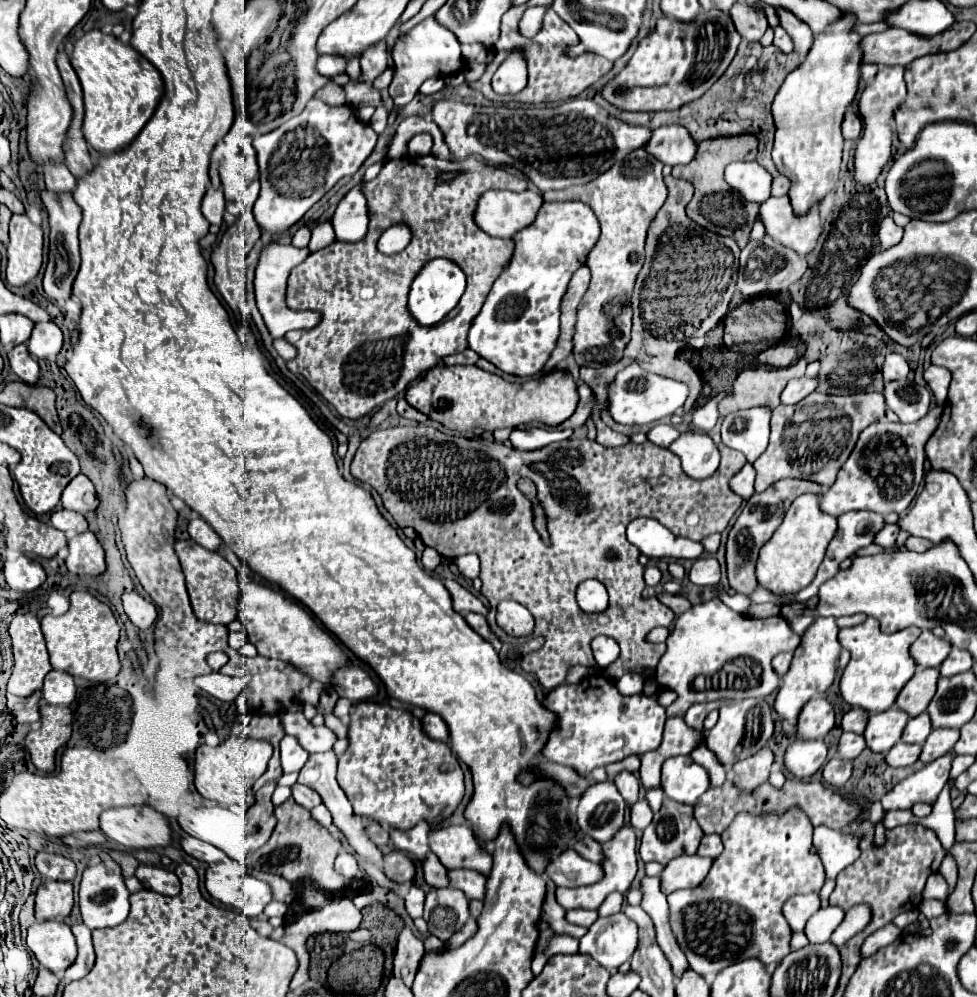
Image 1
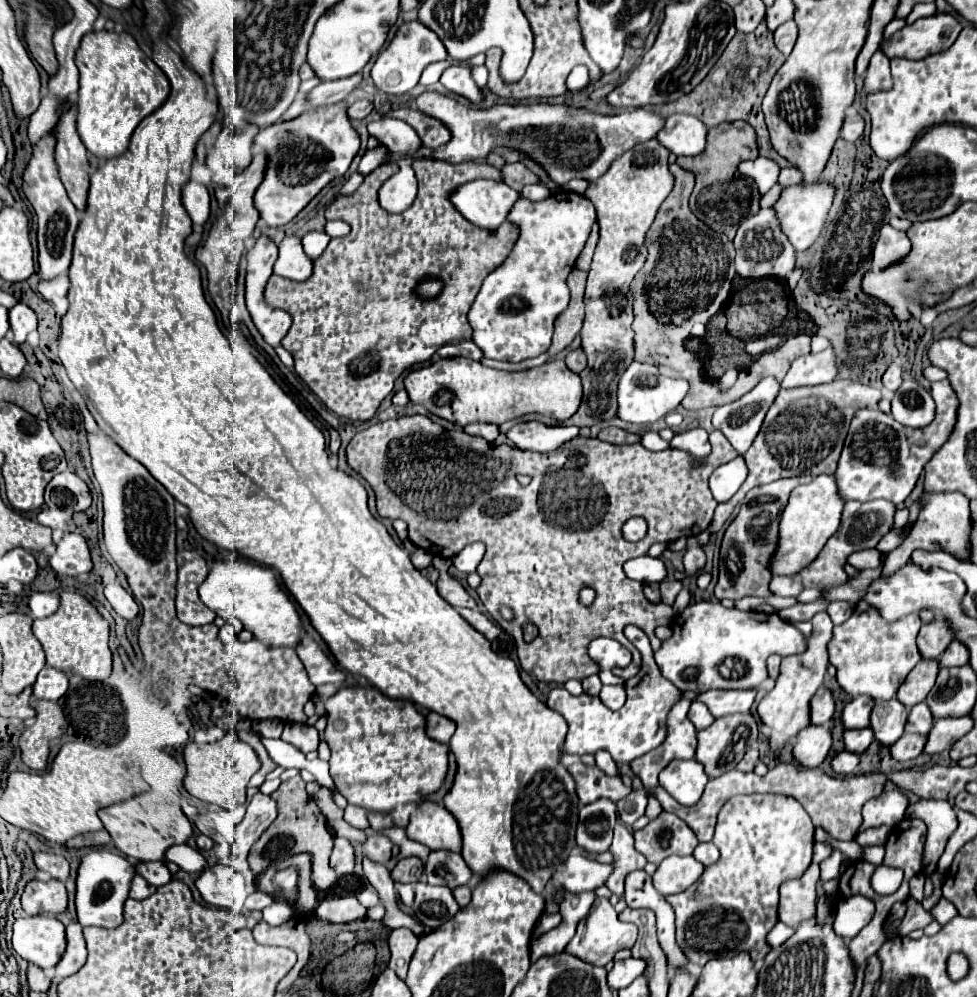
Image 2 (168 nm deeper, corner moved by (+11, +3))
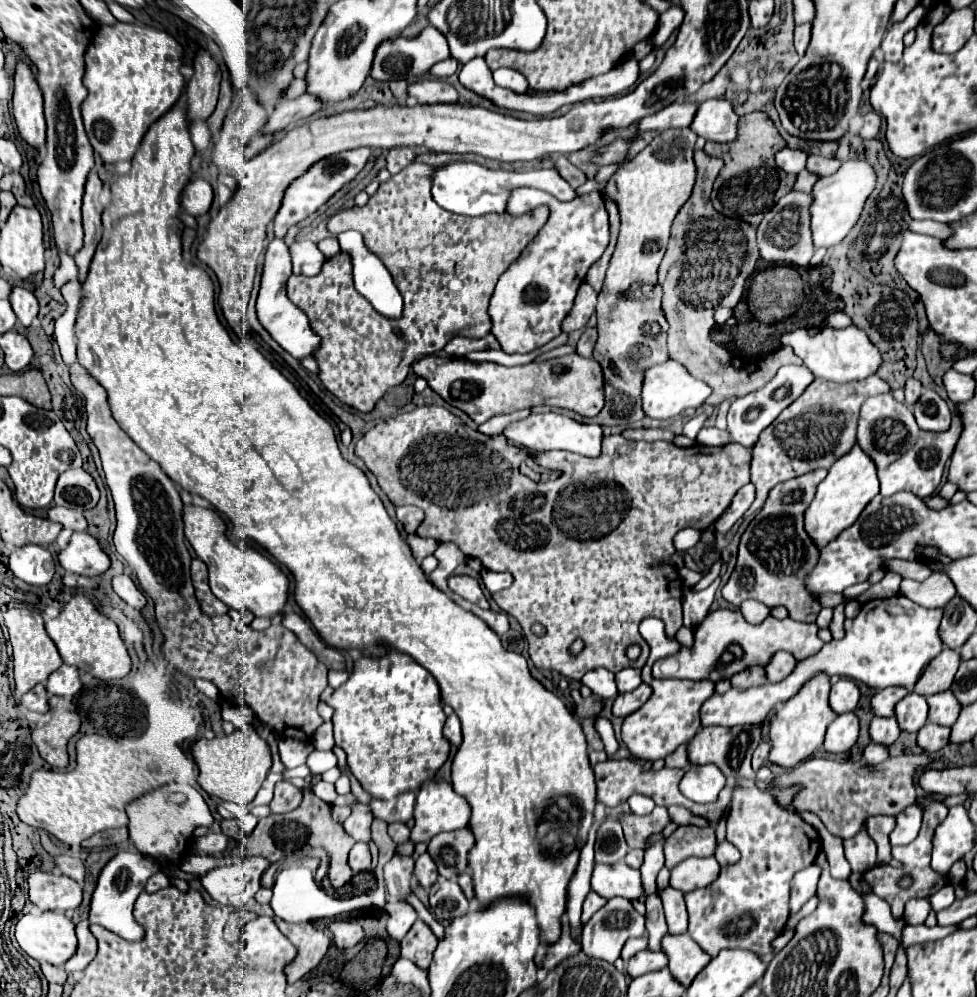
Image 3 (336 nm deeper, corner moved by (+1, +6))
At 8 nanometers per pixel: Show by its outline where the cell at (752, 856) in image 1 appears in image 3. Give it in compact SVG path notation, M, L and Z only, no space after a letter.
M737 778L737 784L741 786L735 790L735 798L731 802L731 812L727 818L727 840L741 852L741 860L733 866L721 868L719 878L707 888L685 894L689 912L689 934L711 958L715 958L723 948L747 948L753 950L757 956L773 954L771 942L783 932L789 918L789 882L799 870L811 866L821 850L821 838L817 830L809 822L805 822L801 814L781 806L775 796L759 790L755 782Z

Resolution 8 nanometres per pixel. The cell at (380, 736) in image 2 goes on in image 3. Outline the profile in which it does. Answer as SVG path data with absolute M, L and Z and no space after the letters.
M389 652L383 658L359 658L349 680L327 700L327 704L335 708L335 744L345 750L351 774L359 780L363 790L377 800L393 800L403 792L419 792L427 780L435 778L437 770L449 758L451 746L443 736L443 724L447 716L441 708L439 686L423 666L409 658L411 656L399 652Z

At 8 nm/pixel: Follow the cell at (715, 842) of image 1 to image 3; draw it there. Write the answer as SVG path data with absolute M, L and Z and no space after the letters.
M725 840L725 842L721 842L721 844L717 846L717 850L715 850L715 858L717 858L717 862L719 862L721 866L735 864L735 862L739 860L739 850L737 850L733 844L729 844L729 842Z

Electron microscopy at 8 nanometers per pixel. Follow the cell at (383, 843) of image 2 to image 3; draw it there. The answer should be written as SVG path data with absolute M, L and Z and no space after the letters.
M395 852L393 858L383 866L387 890L391 898L403 900L407 892L411 892L411 876L413 876L413 858Z

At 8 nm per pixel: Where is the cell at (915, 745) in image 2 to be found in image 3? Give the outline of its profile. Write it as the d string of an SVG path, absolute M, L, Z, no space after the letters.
M927 722L919 732L917 732L917 746L923 750L923 752L937 752L941 750L947 740L949 740L949 732L951 728L943 728L943 726L937 726L937 724L931 724Z

